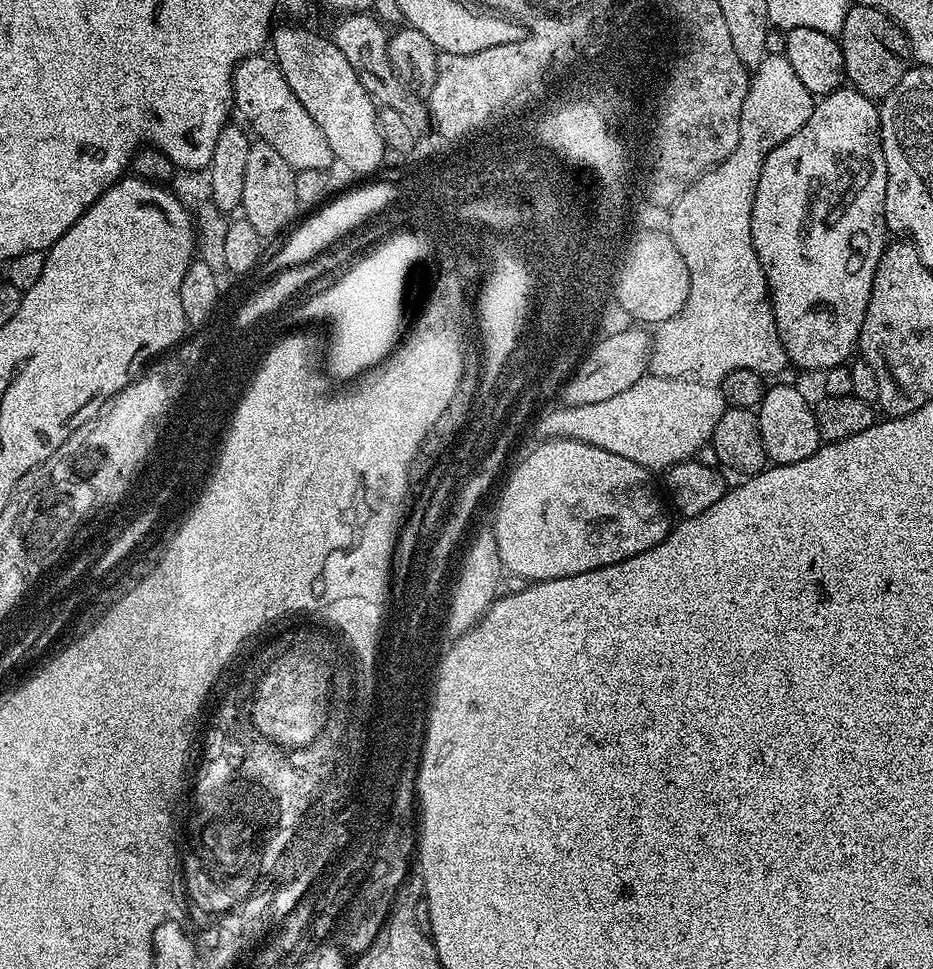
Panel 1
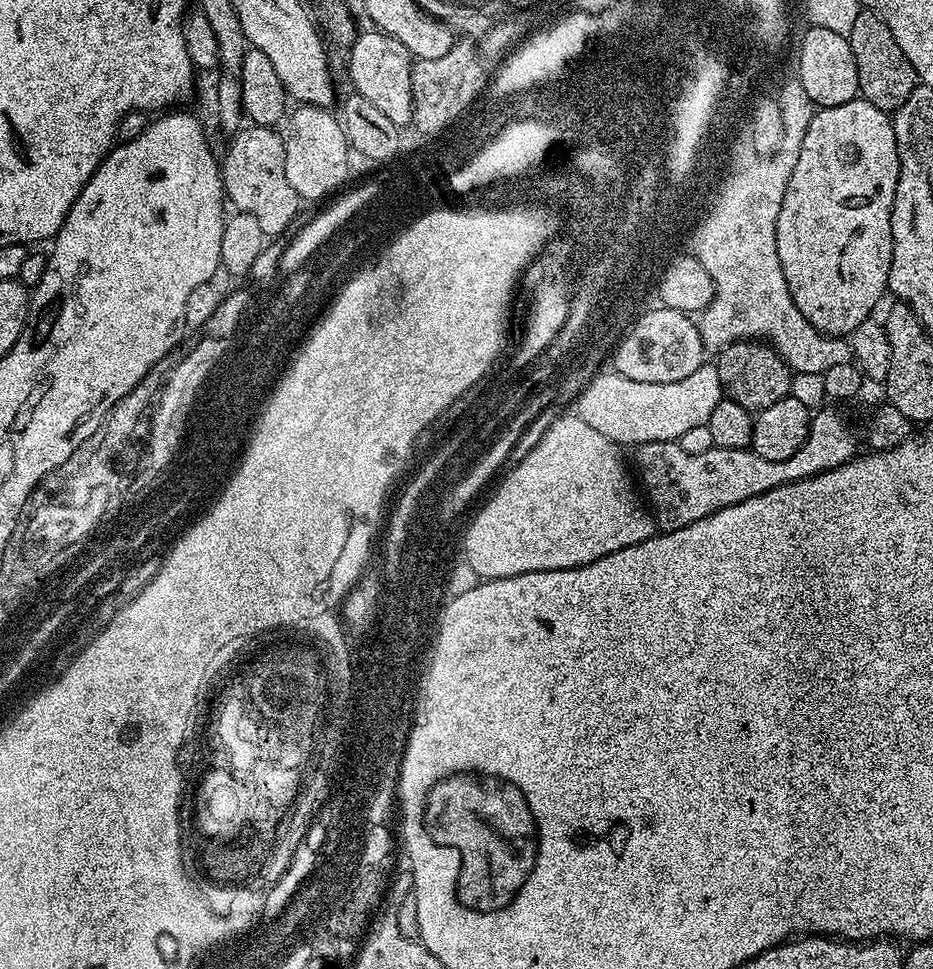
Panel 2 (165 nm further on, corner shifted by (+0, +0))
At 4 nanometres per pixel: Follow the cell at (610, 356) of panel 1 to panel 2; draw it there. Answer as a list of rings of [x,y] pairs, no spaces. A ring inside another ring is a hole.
[[[654,306],[649,315],[637,316],[623,343],[618,346],[617,366],[634,382],[682,382],[705,363],[706,349],[700,343],[697,321],[689,313]]]

